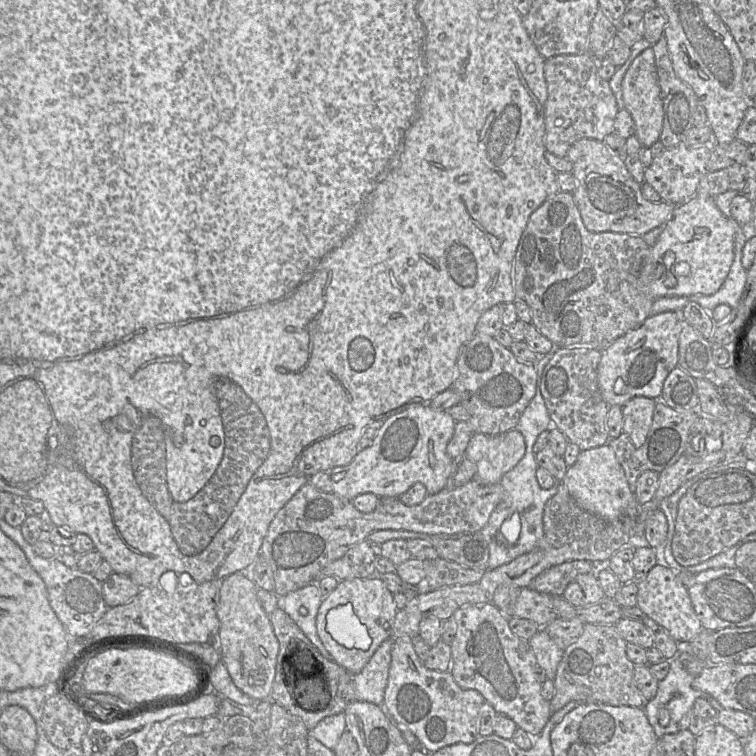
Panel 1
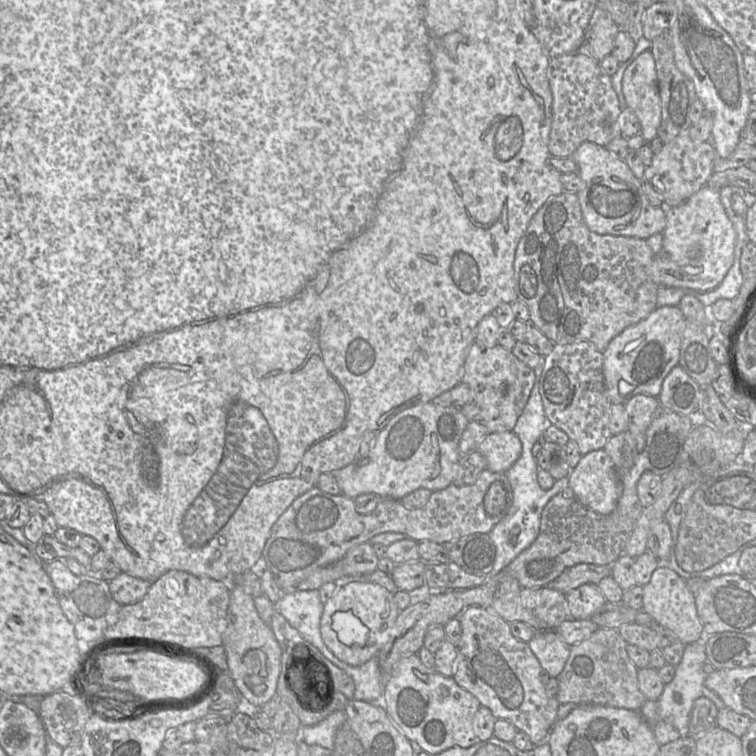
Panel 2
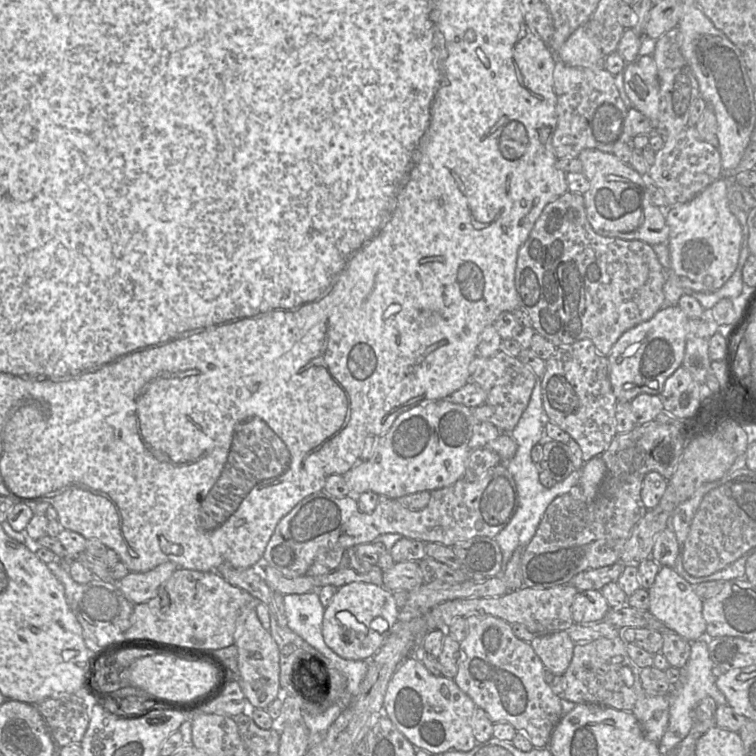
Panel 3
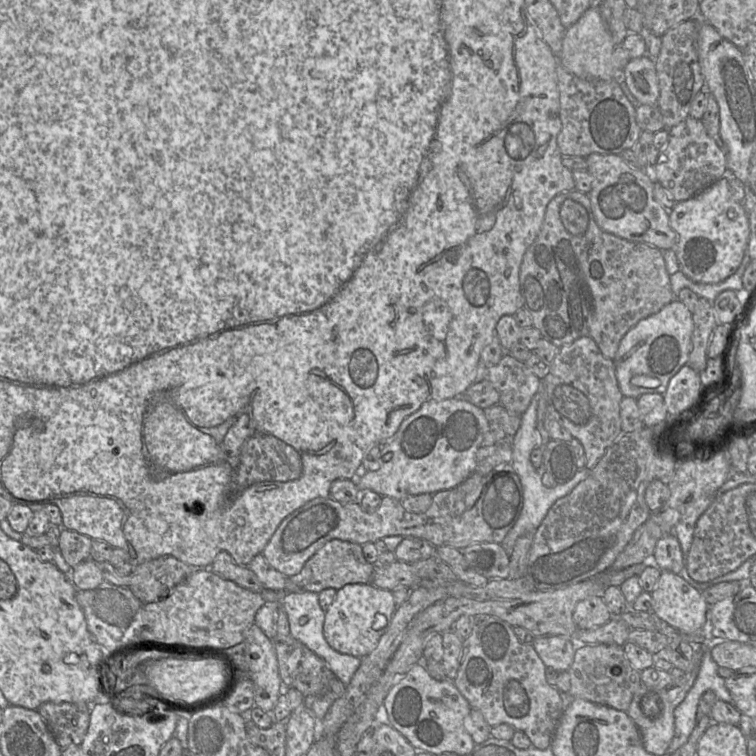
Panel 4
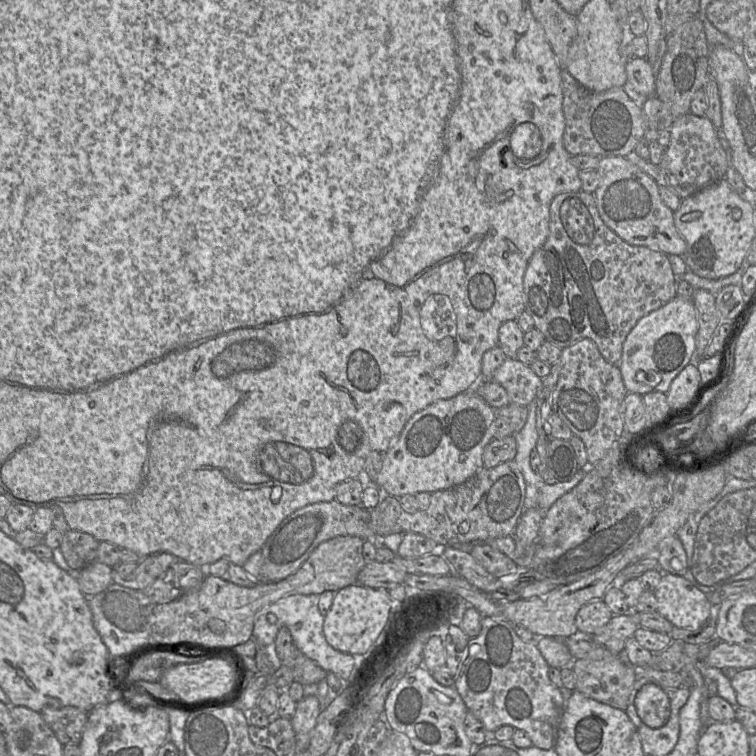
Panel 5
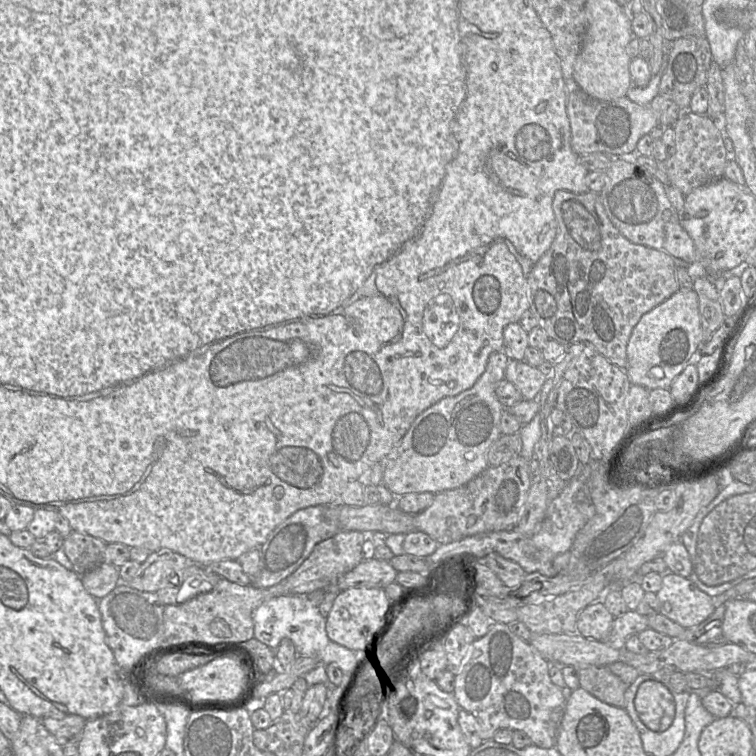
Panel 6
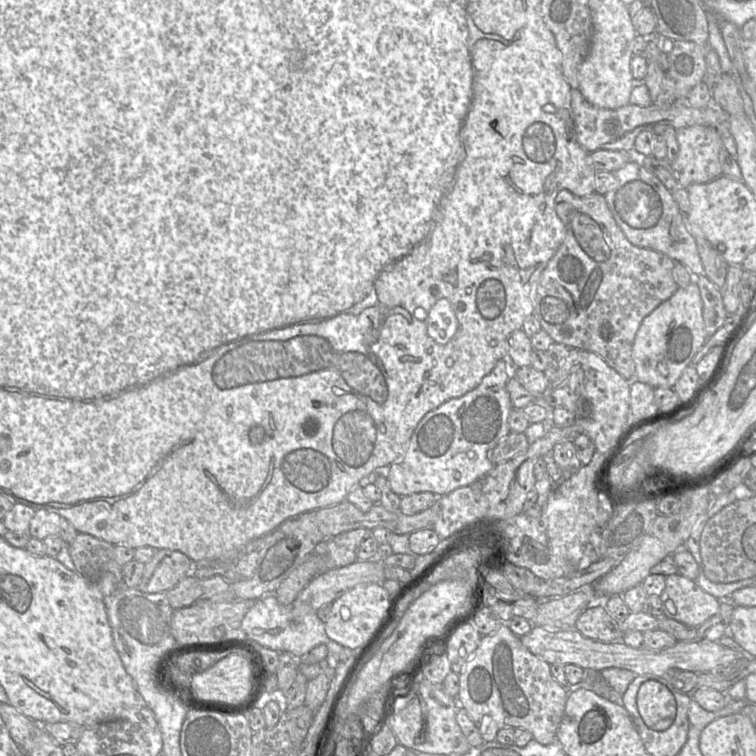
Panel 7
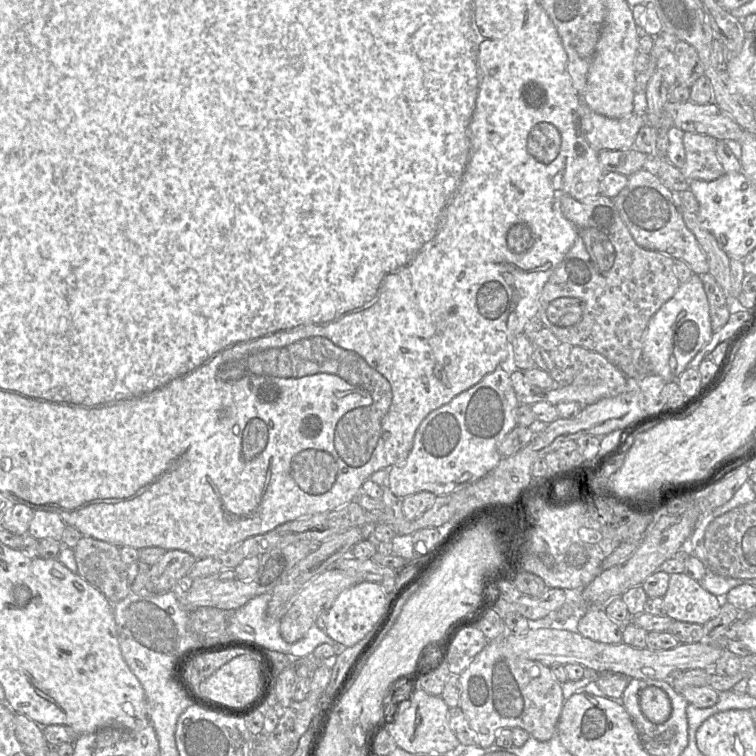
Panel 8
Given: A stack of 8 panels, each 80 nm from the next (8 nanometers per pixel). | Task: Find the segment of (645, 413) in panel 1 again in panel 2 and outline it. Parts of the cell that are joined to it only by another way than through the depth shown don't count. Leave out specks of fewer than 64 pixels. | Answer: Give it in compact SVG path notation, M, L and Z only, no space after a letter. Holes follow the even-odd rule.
M644 394L634 395L625 404L628 415L627 431L632 435L638 451L645 447L645 432L659 405L657 397Z

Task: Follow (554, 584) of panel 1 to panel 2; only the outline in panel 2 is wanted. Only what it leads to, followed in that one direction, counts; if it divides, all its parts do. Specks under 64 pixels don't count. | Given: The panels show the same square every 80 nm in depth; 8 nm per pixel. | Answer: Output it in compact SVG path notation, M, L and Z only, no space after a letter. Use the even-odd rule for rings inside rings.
M580 563L567 568L559 577L546 587L555 589L563 594L567 594L584 584L596 584L605 577L610 576L612 565L594 565Z

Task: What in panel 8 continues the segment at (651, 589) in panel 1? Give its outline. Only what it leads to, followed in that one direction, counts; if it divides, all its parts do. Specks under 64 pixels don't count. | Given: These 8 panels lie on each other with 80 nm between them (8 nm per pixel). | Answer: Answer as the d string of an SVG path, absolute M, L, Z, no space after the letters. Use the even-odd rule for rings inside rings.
M684 572L670 575L668 590L663 596L663 600L667 610L666 615L670 618L701 625L718 616L722 605L727 602L726 596L715 596L706 590L700 582Z

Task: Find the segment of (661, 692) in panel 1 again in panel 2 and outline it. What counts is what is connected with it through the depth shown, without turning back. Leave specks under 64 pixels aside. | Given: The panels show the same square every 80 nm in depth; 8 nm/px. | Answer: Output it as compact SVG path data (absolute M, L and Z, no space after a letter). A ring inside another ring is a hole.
M703 640L685 645L683 657L676 666L673 680L665 684L664 690L657 700L657 720L652 726L652 730L660 746L689 736L691 711L694 702L700 697L711 700L718 710L726 707L719 695L705 685L707 674L703 668L706 662L707 655Z

